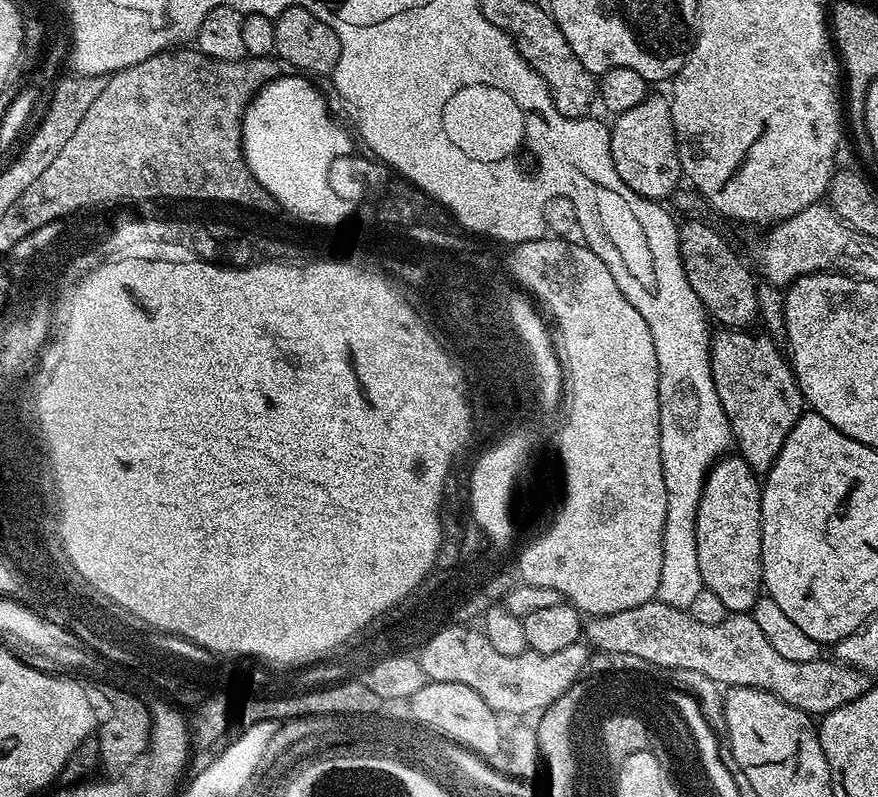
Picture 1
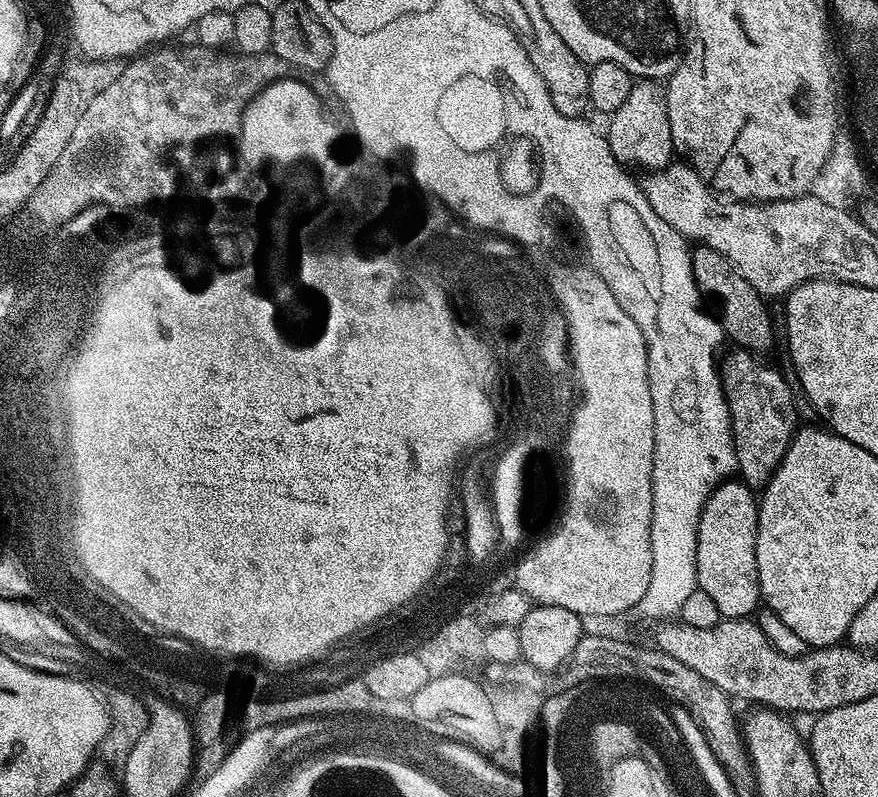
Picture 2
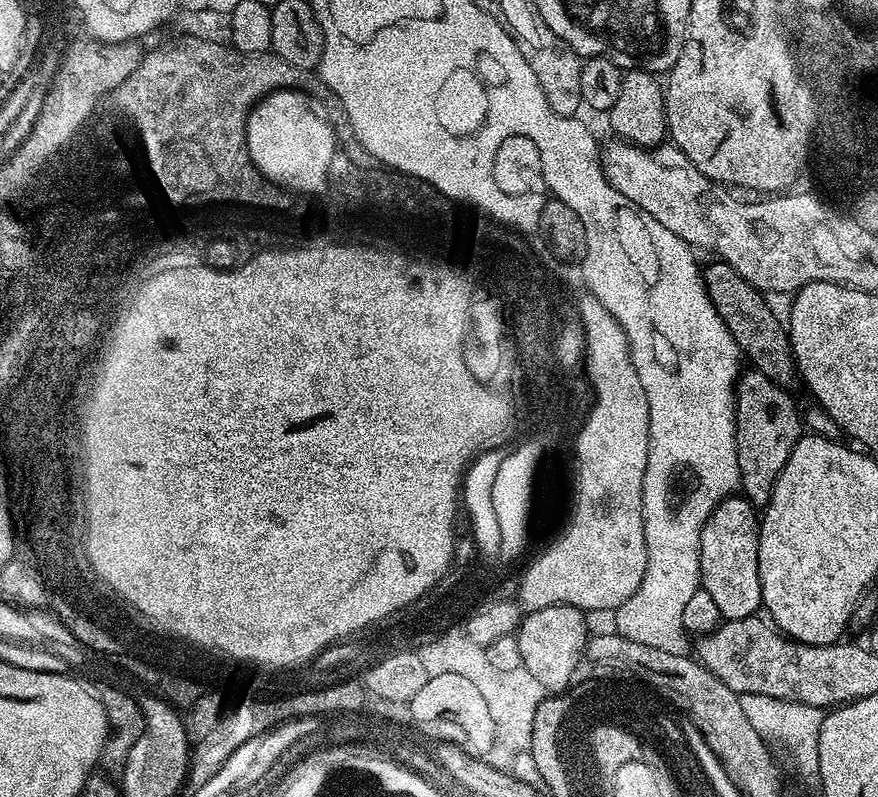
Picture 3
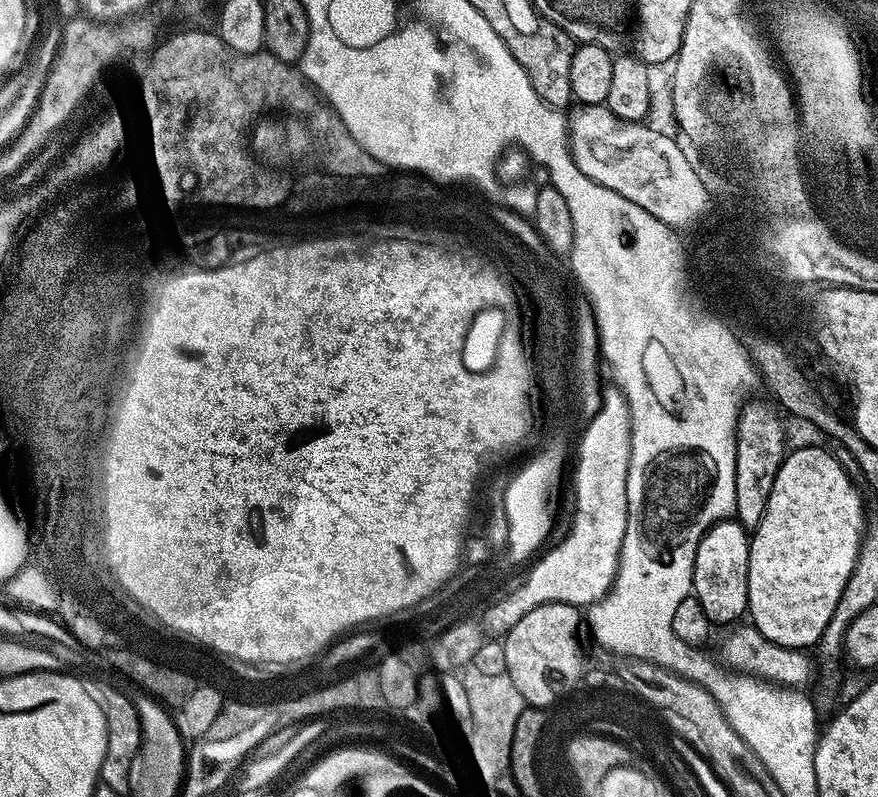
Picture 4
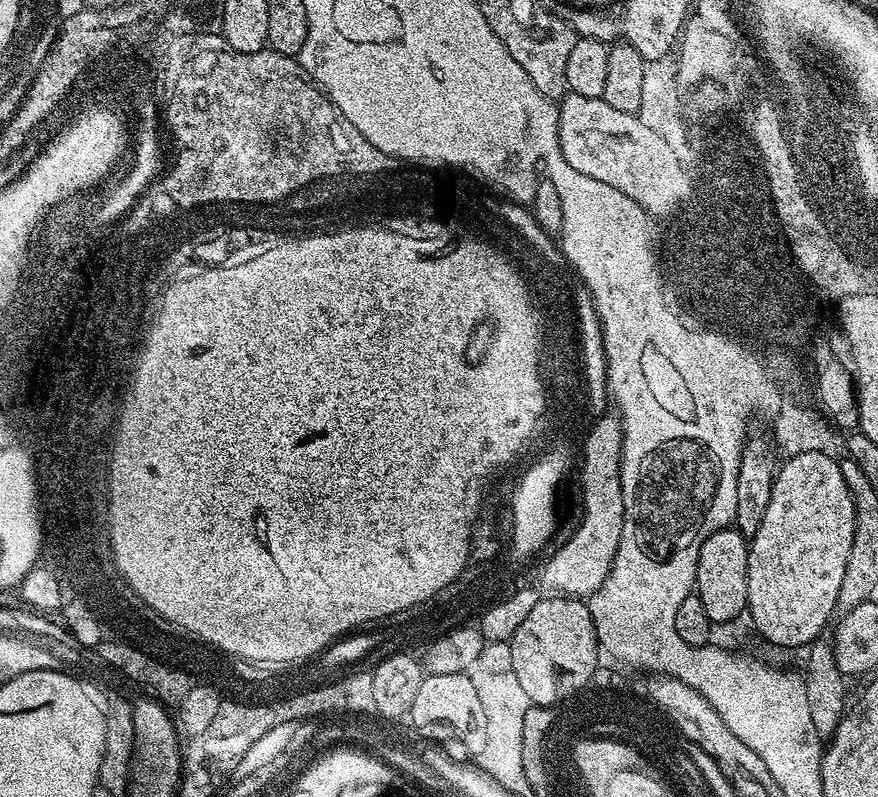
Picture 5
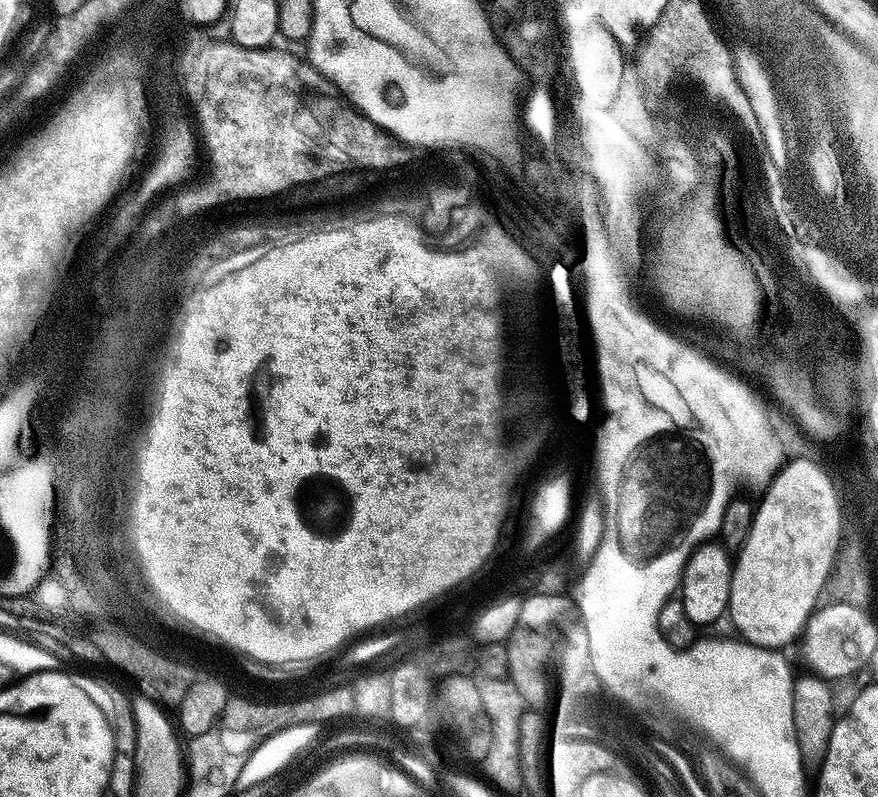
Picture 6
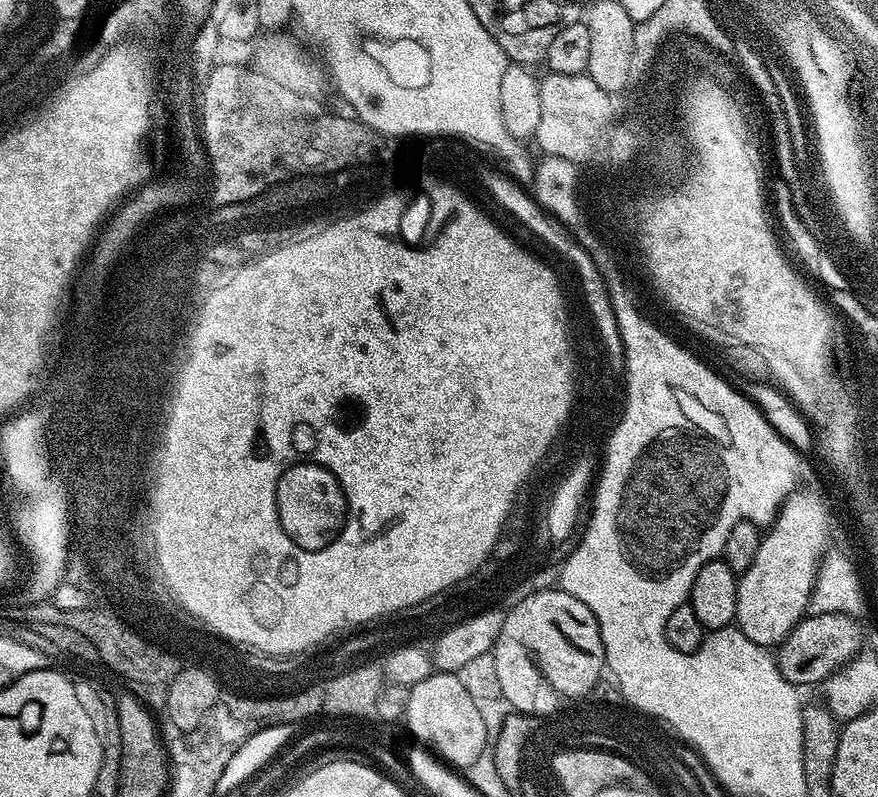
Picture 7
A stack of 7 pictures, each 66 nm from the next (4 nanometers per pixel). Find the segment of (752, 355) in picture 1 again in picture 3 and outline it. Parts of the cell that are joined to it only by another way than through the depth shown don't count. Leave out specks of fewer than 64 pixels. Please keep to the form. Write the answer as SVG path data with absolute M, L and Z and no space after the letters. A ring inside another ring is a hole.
M755 370L741 371L736 386L736 449L740 487L745 500L753 506L767 506L776 479L786 466L794 446L800 441L800 416L796 404L781 385Z

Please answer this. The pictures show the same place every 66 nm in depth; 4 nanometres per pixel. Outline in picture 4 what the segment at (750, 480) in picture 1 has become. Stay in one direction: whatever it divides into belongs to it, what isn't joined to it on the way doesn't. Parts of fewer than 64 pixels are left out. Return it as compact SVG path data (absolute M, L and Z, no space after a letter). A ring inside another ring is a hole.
M735 518L716 521L698 542L691 591L701 602L713 625L728 623L731 625L741 619L740 615L743 617L747 613L749 543L749 529L743 528ZM731 620L736 621L731 622Z

